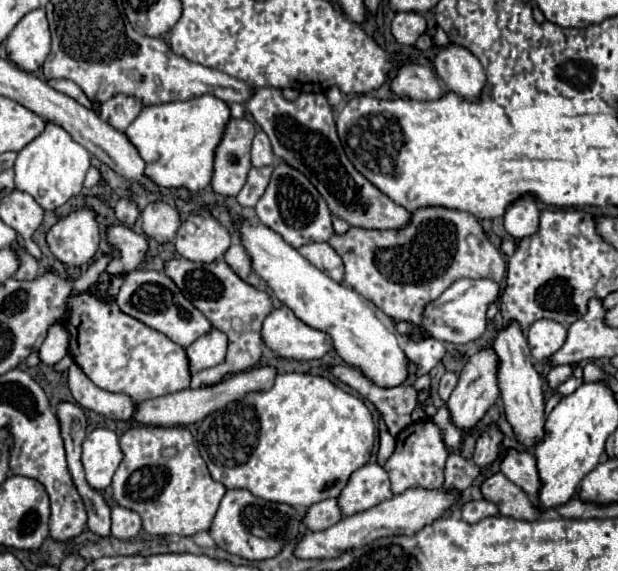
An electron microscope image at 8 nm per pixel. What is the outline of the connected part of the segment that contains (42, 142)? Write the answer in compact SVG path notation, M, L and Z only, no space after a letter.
M46 122L46 128L30 144L26 144L16 158L16 188L34 196L44 210L54 210L82 190L86 170L90 168L90 154L84 146L72 140L72 136L54 122Z

